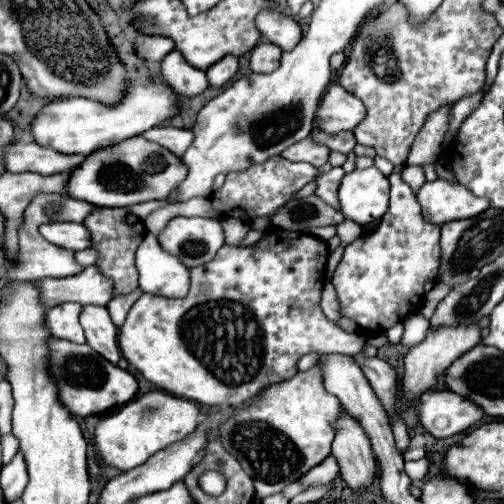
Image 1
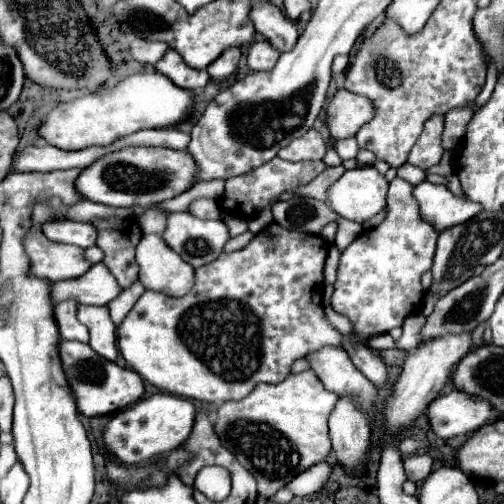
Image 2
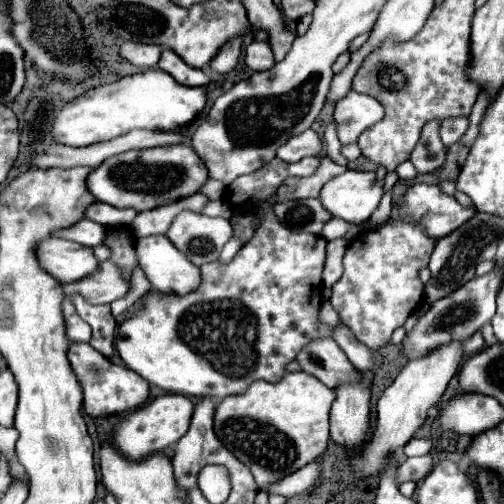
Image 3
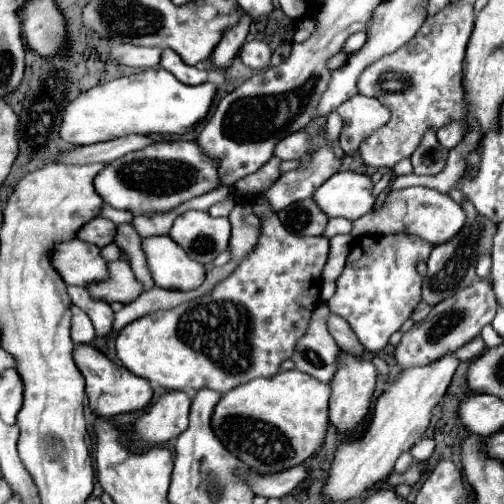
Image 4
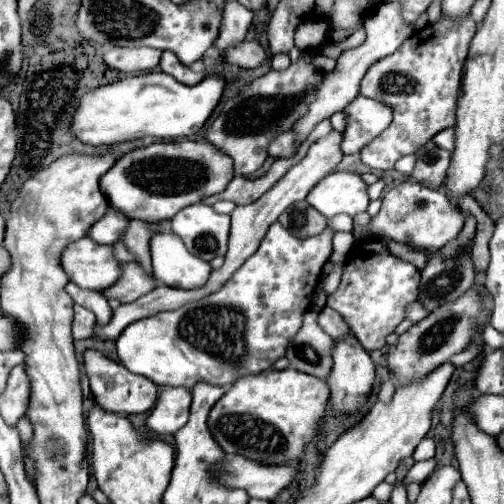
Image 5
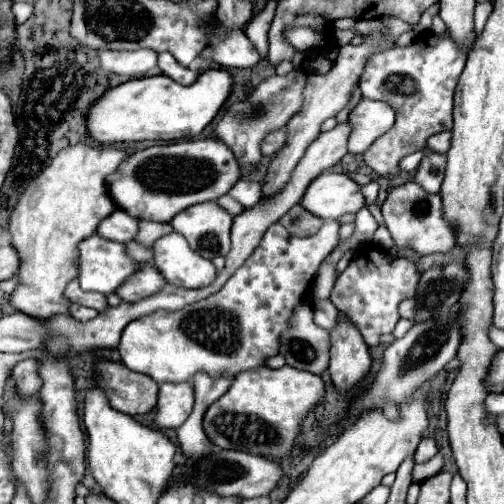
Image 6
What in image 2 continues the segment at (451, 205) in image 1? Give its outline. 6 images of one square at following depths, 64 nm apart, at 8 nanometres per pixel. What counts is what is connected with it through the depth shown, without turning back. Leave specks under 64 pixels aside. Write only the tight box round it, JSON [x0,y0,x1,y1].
[412,180,482,232]

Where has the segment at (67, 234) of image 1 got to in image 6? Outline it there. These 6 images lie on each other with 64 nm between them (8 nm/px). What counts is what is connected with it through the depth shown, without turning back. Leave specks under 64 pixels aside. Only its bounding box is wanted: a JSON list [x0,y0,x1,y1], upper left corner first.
[98,208,142,242]

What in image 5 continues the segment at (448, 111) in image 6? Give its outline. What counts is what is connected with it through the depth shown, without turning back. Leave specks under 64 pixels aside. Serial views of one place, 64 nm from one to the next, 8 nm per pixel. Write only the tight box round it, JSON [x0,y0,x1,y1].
[360,16,476,170]

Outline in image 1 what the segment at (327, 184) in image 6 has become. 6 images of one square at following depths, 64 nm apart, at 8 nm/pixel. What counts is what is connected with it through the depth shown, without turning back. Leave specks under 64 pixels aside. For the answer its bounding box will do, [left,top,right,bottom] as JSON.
[340,166,390,226]

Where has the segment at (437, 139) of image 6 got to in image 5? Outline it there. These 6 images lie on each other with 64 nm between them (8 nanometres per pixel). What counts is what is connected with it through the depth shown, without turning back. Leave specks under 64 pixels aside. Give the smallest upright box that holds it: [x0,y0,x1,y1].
[432,128,454,152]

